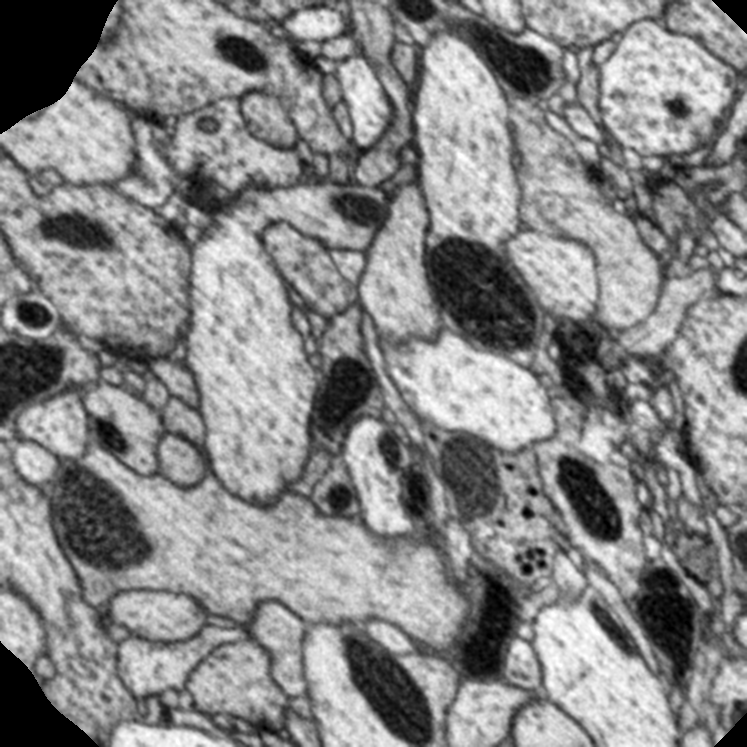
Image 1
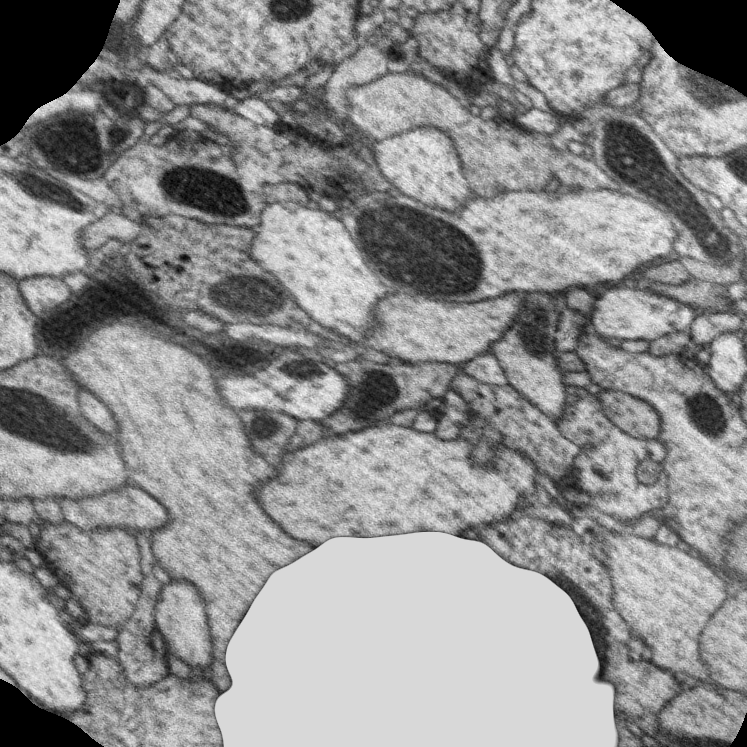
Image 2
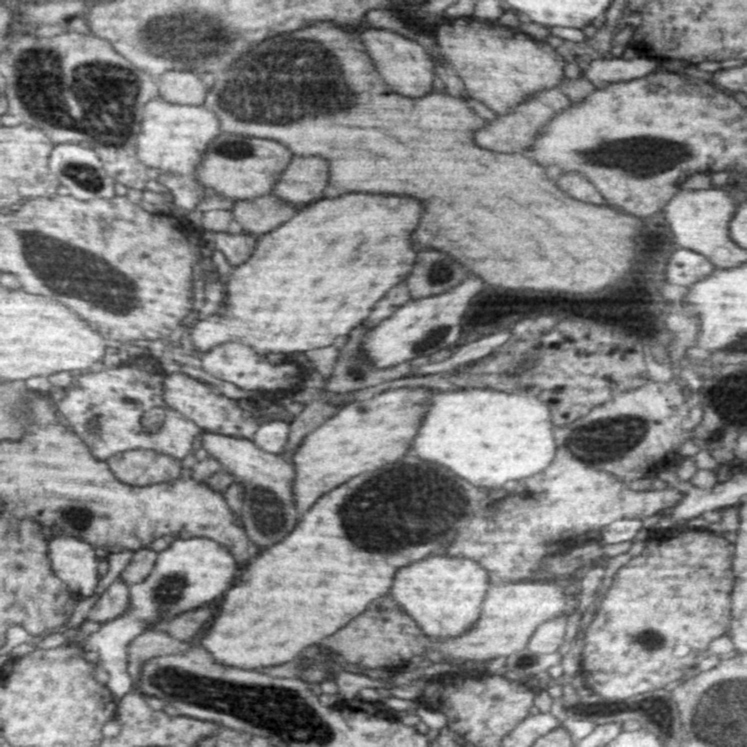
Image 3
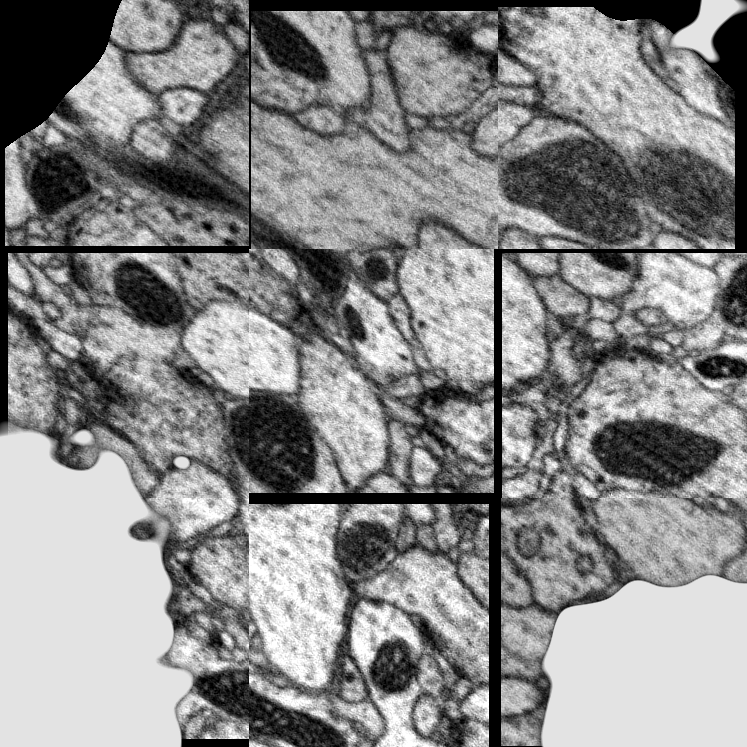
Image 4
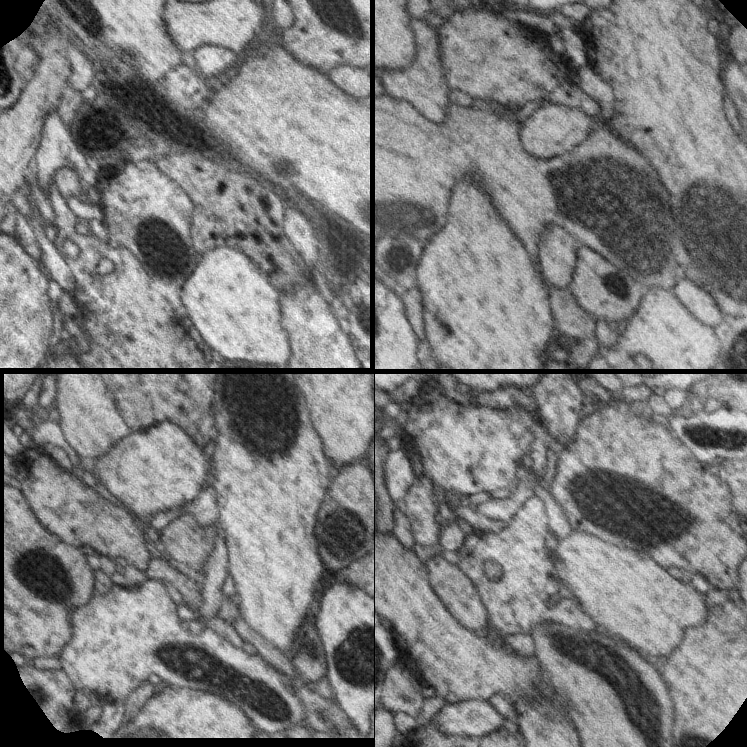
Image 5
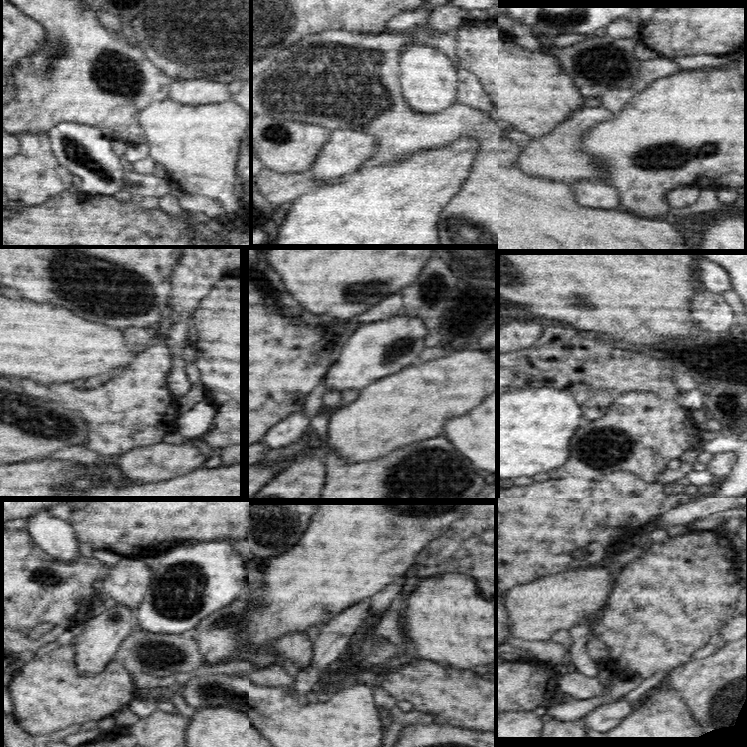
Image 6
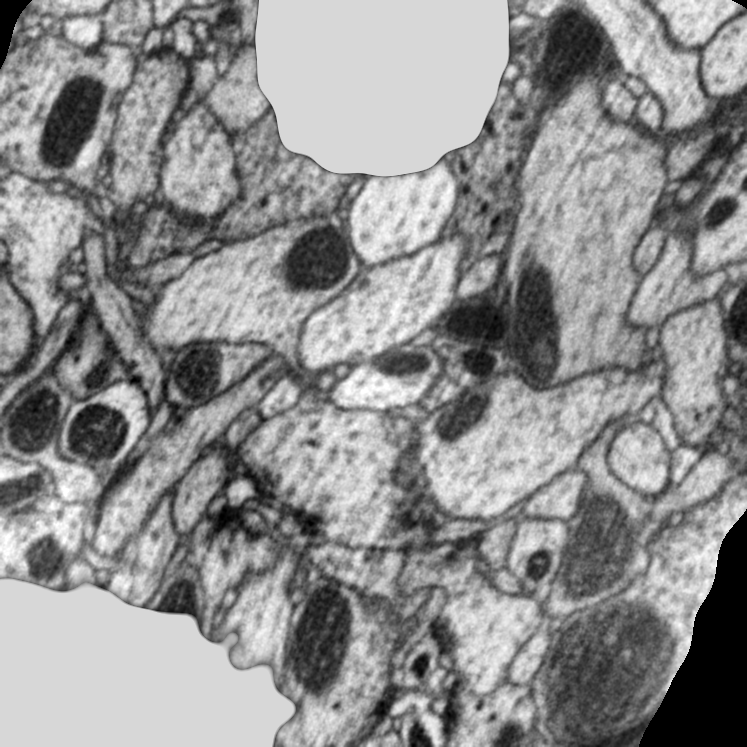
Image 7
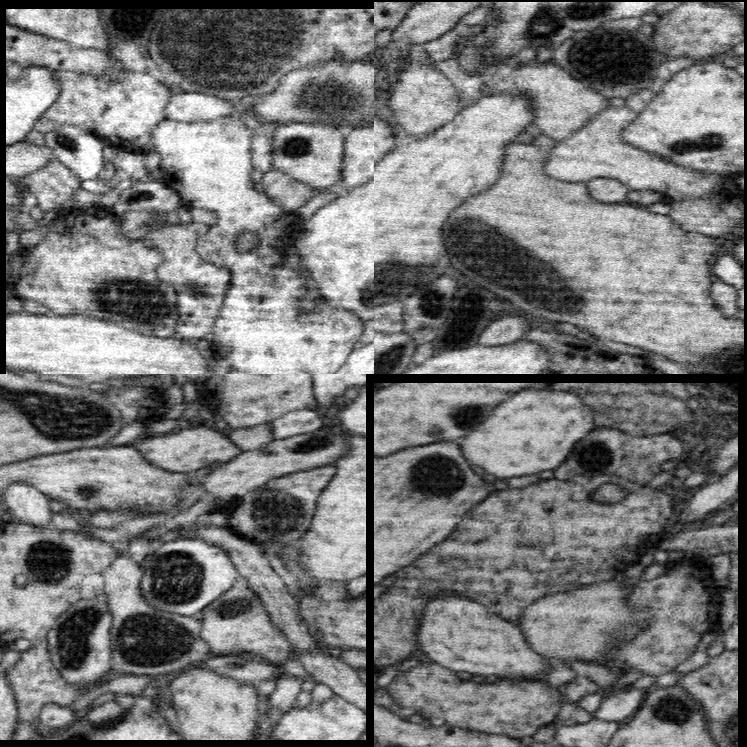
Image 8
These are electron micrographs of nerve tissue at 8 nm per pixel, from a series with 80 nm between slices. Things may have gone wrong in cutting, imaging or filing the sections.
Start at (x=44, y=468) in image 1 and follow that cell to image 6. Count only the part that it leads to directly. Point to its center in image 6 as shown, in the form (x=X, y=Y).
(x=202, y=92)

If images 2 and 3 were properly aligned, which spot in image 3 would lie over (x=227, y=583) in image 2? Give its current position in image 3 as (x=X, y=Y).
(x=373, y=112)

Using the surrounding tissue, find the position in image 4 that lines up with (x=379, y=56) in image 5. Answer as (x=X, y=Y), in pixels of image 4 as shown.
(x=329, y=85)

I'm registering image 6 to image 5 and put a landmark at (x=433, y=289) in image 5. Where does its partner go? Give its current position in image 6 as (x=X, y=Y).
(x=386, y=276)

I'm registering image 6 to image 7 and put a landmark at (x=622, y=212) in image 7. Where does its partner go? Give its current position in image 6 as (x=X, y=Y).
(x=624, y=241)

